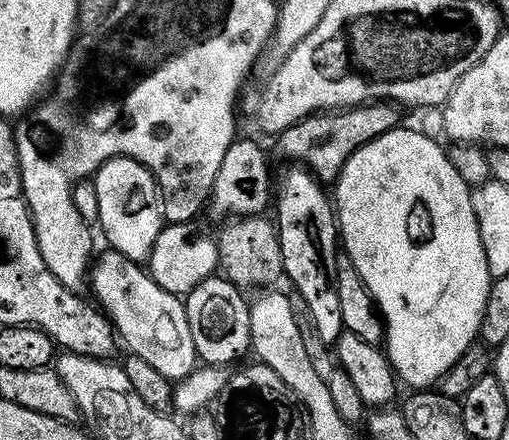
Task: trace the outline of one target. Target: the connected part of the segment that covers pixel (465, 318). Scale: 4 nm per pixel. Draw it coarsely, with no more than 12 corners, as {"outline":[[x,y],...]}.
{"outline":[[415,129],[333,185],[341,249],[407,387],[479,337],[472,186]]}

